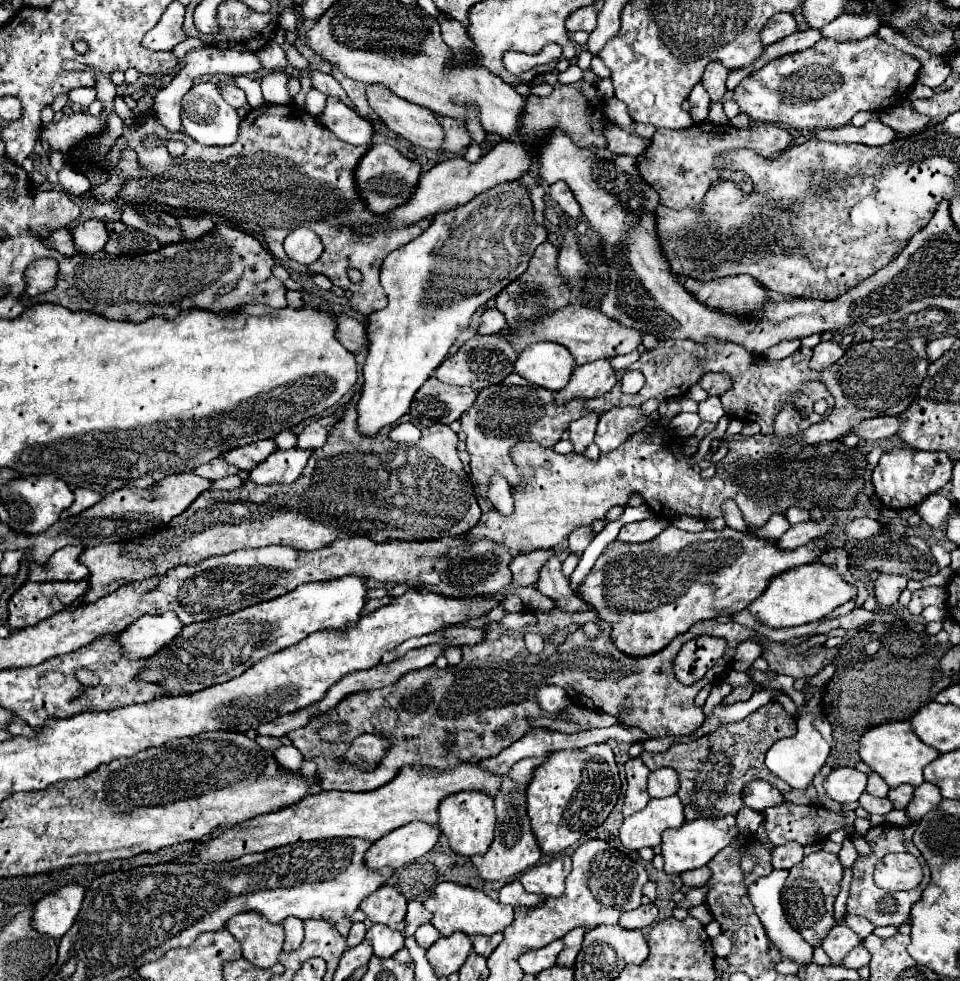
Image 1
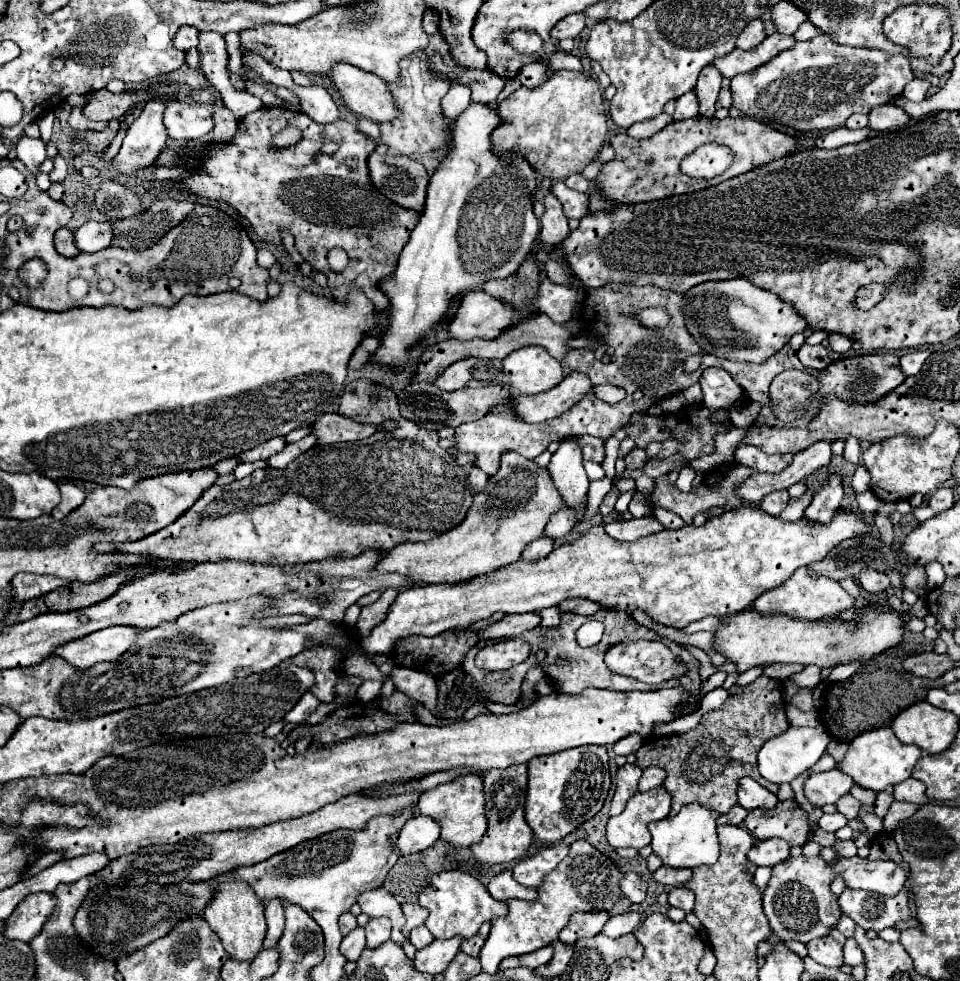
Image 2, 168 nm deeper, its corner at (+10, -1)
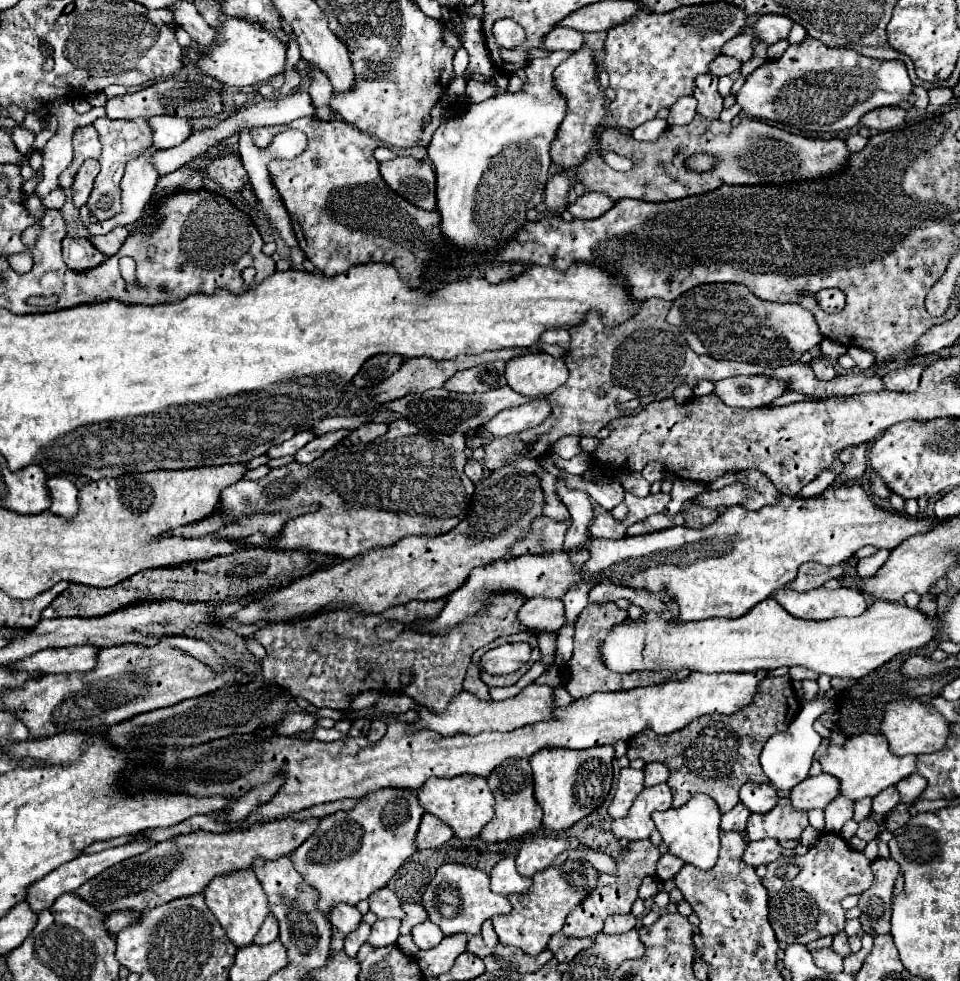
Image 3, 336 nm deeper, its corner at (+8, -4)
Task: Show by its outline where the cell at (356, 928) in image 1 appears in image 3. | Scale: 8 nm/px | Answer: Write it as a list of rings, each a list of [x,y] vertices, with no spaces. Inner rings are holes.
[[[338,904],[338,908],[334,908],[334,912],[330,912],[330,922],[336,928],[340,928],[340,932],[346,936],[358,928],[358,924],[362,922],[362,914],[356,910],[356,906]]]

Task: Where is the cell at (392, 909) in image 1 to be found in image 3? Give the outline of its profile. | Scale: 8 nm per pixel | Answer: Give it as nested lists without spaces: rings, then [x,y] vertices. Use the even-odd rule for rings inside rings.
[[[380,888],[380,890],[372,892],[368,902],[370,902],[370,912],[374,912],[378,918],[398,918],[398,920],[402,920],[406,916],[402,906],[400,906],[400,900],[388,888]]]

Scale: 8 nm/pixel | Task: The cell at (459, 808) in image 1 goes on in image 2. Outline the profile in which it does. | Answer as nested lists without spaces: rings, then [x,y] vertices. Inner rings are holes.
[[[468,773],[468,775],[460,775],[454,781],[442,783],[430,791],[424,791],[420,795],[418,801],[418,811],[422,815],[432,817],[436,823],[440,823],[442,827],[442,839],[452,843],[452,845],[460,845],[460,847],[470,847],[476,841],[482,839],[482,835],[488,829],[486,823],[486,813],[484,813],[484,791],[482,791],[482,777]]]

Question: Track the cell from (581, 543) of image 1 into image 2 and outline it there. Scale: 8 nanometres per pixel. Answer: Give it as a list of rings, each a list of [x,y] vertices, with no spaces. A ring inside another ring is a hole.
[[[564,507],[560,511],[556,511],[550,519],[548,519],[548,525],[546,525],[546,535],[548,537],[554,537],[554,539],[560,539],[560,537],[566,537],[574,527],[574,511]]]

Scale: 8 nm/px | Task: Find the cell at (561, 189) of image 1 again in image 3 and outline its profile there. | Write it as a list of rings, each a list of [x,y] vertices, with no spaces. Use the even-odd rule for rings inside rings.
[[[584,192],[582,196],[576,198],[574,204],[568,204],[568,212],[574,218],[598,218],[604,212],[608,212],[614,206],[614,202],[606,194],[598,192]]]

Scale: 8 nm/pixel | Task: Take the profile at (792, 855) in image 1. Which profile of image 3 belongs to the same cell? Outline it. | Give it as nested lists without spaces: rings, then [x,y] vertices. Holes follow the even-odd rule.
[[[758,840],[758,842],[748,842],[748,848],[742,856],[742,860],[750,866],[760,866],[760,864],[770,864],[782,856],[782,846],[776,840]]]

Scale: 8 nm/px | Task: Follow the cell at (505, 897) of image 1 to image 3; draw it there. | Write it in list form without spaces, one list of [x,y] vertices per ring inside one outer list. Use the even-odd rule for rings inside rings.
[[[504,858],[504,860],[500,860],[500,862],[492,868],[492,872],[490,872],[490,880],[492,880],[492,890],[494,890],[496,894],[502,894],[502,896],[526,894],[528,888],[532,886],[532,878],[518,876],[514,858]]]

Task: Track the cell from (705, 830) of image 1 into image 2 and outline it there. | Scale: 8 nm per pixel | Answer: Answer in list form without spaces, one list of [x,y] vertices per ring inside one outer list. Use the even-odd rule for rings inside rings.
[[[694,803],[680,809],[678,815],[666,817],[660,821],[652,821],[648,825],[652,833],[652,847],[654,853],[670,867],[698,867],[698,865],[714,865],[718,861],[718,835],[716,835],[716,819],[720,813],[708,809],[706,805]]]

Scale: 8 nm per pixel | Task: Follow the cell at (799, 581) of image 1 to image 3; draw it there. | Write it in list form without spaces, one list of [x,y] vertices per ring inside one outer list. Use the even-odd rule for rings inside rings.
[[[824,586],[808,592],[782,588],[774,592],[774,600],[792,616],[804,620],[828,620],[836,616],[860,616],[866,610],[866,600],[858,590],[838,588],[826,590]]]

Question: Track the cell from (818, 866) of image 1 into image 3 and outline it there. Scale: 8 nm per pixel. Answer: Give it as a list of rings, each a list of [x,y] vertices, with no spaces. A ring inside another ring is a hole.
[[[826,832],[808,854],[794,856],[790,862],[800,868],[796,878],[784,880],[776,876],[776,870],[786,866],[786,858],[780,858],[768,864],[768,872],[762,880],[770,896],[770,924],[776,932],[776,938],[786,944],[808,944],[822,936],[834,936],[836,932],[844,930],[846,910],[840,906],[842,898],[850,894],[862,894],[874,884],[868,858],[862,852],[852,850],[838,834]]]

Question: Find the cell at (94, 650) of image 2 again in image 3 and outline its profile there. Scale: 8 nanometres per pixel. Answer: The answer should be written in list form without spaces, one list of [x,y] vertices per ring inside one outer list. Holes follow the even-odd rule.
[[[92,644],[84,646],[66,646],[66,648],[48,648],[36,652],[34,656],[12,664],[10,670],[40,672],[40,674],[70,674],[70,672],[88,672],[98,658],[100,648]]]

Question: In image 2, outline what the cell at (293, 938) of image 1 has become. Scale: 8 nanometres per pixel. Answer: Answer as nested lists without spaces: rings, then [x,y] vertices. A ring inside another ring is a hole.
[[[270,901],[266,905],[266,923],[268,923],[268,931],[264,937],[264,945],[266,949],[276,947],[282,931],[284,931],[284,909],[280,901]]]

